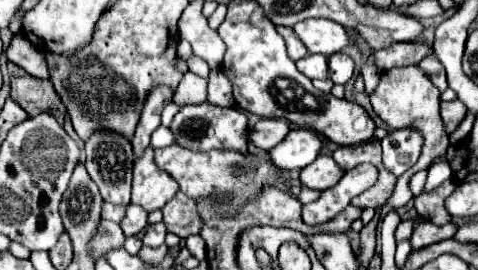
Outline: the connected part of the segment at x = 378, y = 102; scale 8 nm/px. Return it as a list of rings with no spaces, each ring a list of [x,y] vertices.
[[[394,68],[394,70],[382,72],[380,84],[372,92],[370,102],[372,102],[374,112],[388,124],[388,128],[400,130],[400,128],[412,126],[412,128],[420,130],[420,134],[424,138],[422,154],[420,154],[416,166],[412,166],[412,170],[404,172],[404,176],[398,178],[394,194],[388,198],[388,204],[392,208],[400,208],[400,206],[406,206],[408,200],[412,198],[412,192],[408,188],[410,176],[416,174],[418,170],[426,170],[434,158],[440,158],[446,152],[446,148],[450,144],[448,132],[444,130],[444,122],[440,118],[440,90],[426,78],[426,74],[420,68]]]

